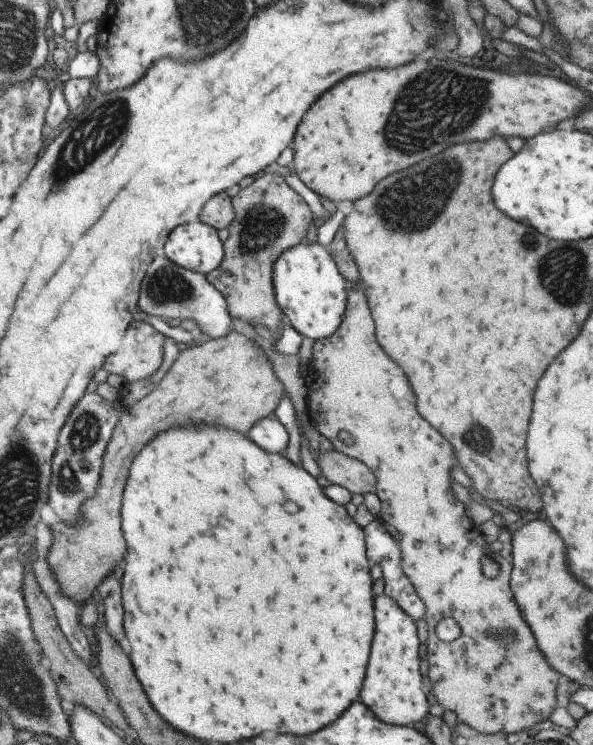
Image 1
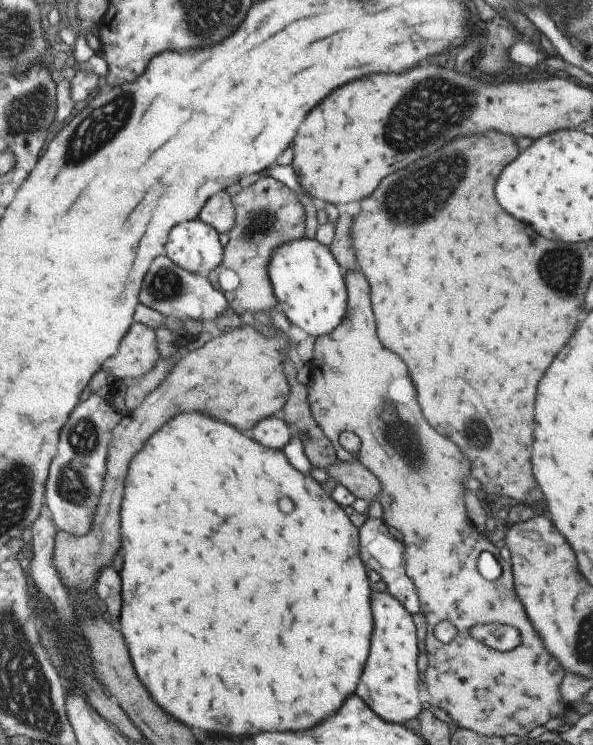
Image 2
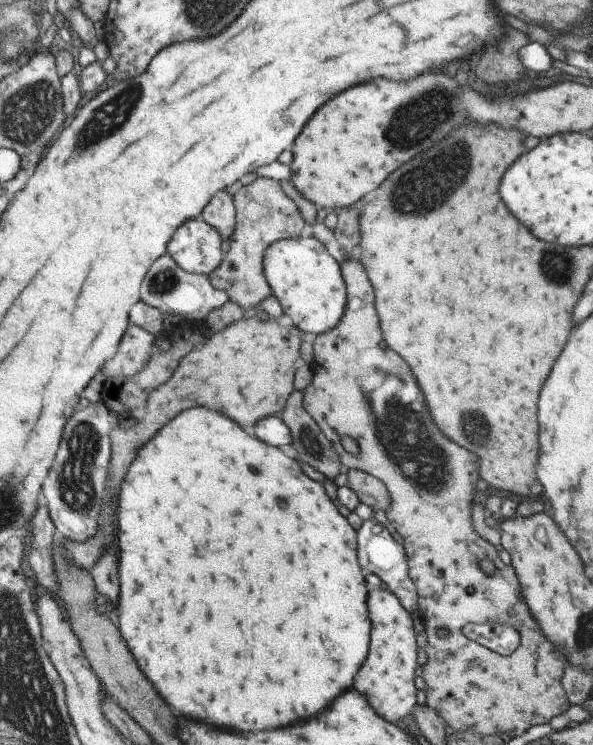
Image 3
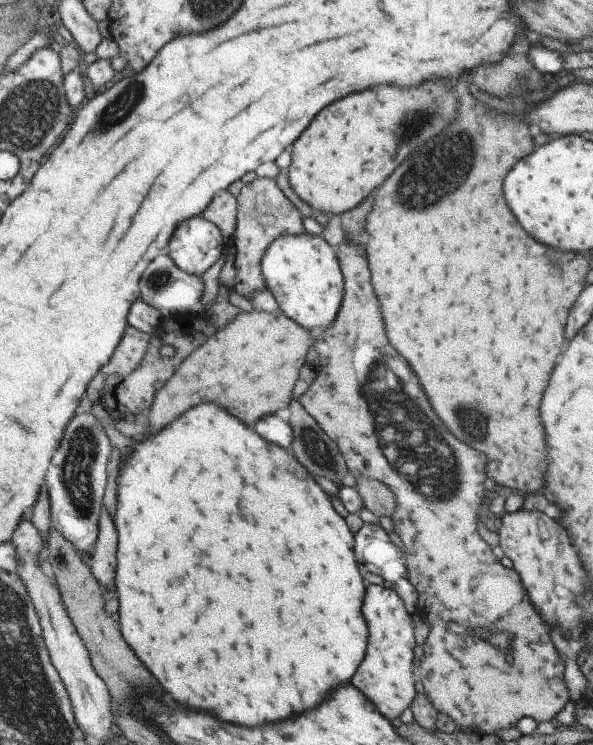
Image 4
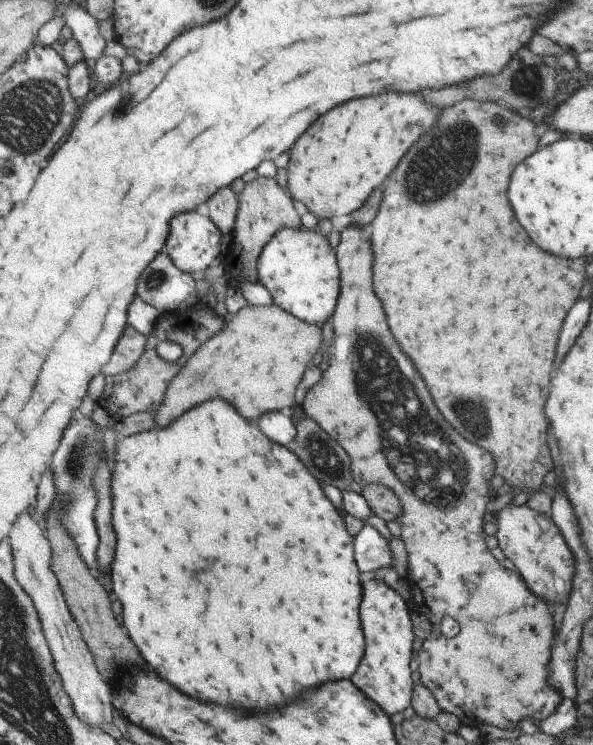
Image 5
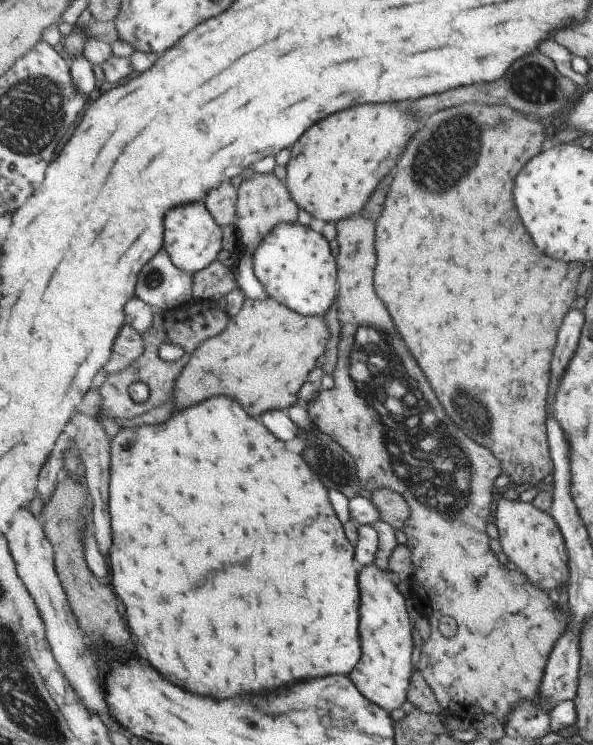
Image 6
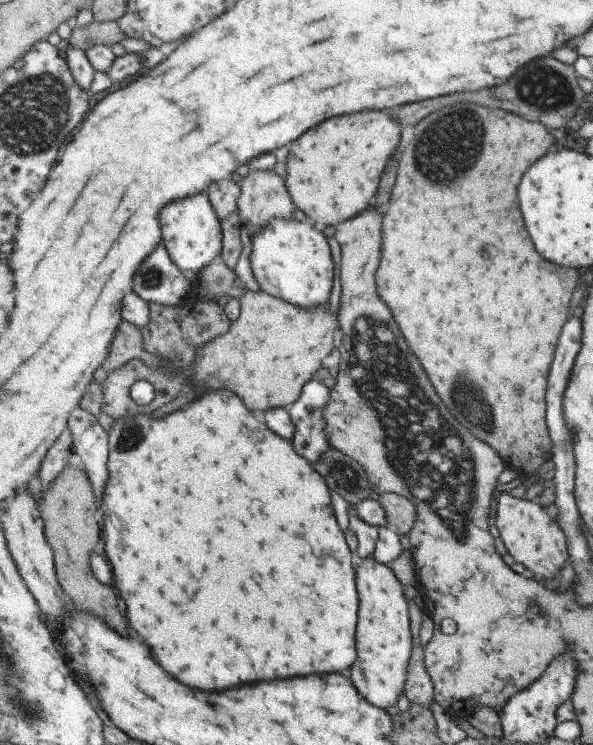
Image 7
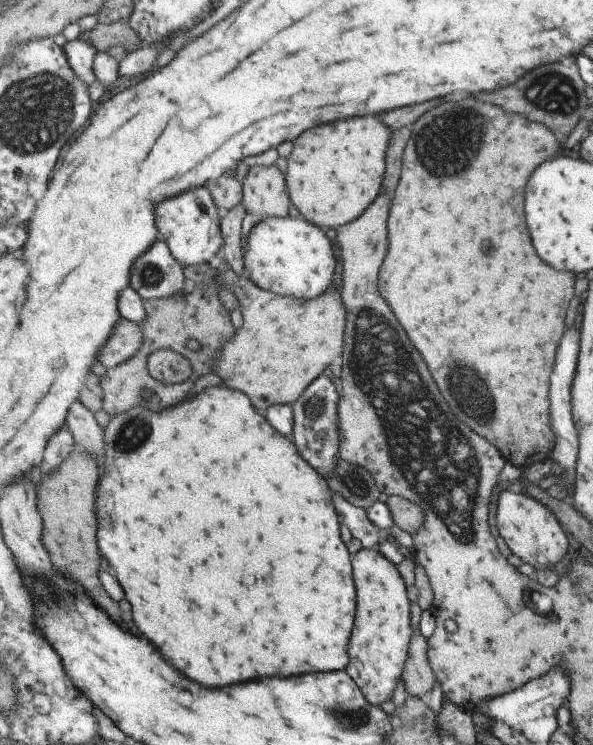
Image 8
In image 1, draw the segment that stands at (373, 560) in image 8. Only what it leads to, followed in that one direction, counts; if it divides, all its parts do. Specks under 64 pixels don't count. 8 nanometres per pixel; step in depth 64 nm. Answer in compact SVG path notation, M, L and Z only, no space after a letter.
M384 592L375 598L375 608L377 627L361 700L383 722L412 727L413 724L425 720L433 709L432 696L425 694L423 690L421 642L417 634L417 624L394 598Z

